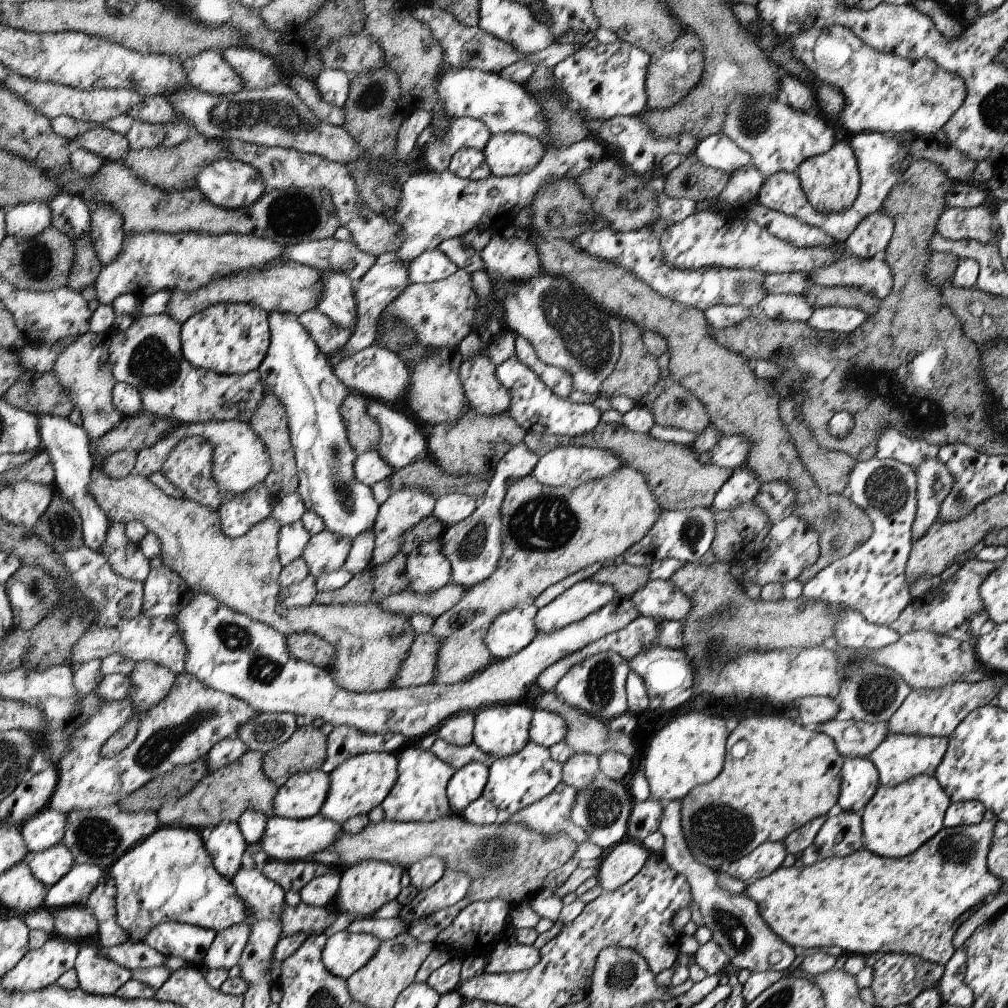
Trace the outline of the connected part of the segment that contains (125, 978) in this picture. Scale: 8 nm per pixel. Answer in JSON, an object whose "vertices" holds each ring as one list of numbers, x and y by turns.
{"vertices":[[84,940,73,967,80,982,79,988,94,995,114,995,132,979,132,972,122,967,103,952,98,944]]}

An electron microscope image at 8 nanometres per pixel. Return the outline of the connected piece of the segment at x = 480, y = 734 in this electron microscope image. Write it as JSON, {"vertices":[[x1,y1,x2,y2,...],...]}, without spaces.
{"vertices":[[525,702,516,703,498,703,483,707,475,712,473,742,477,748,480,748,485,754,491,757,491,760,514,755,521,752,524,746,527,746,529,740,529,727,533,716,534,708,528,707]]}

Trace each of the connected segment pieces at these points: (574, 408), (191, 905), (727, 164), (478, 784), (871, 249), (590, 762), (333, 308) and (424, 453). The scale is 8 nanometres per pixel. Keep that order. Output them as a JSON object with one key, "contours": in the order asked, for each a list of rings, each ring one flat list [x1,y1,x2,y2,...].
{"contours":[[[514,356,500,362,495,372,500,385,508,390,511,399,509,416,526,432,578,437,594,430,601,422,598,408,592,404,573,404,568,398,555,396,530,368]],[[164,826,157,829,145,841,135,845,121,857,106,871,106,875,112,880,111,884,117,890,116,920,118,925,129,934,129,940,133,942,143,941,154,926,164,921,187,923,213,929,216,932,249,922,249,906,237,894,233,882,217,870,213,860,210,860,209,852,202,844,202,838,198,836,194,828,180,830,180,828]],[[715,133,697,144,694,154,707,167,736,173,751,164,750,154,742,151,734,142,731,142,723,133]],[[470,762,456,771,446,790,451,812,461,814,474,800,481,797,488,778,489,768,480,762]],[[884,210,866,216,845,241,850,256,860,259,883,257,893,236,894,220]],[[575,753,563,764,562,781,580,791,593,782,599,771,598,756,585,753]],[[320,270,317,310,328,316,337,326,349,329,354,334,357,311,353,298,354,285,344,271]],[[367,398,369,402,369,414,376,418,381,429,380,443,377,452,380,454,382,461,386,462,394,472,403,467,413,464,419,459,430,457,427,446,425,432,421,432,414,422,410,421,410,416,405,416,398,408,385,406,378,400]]]}

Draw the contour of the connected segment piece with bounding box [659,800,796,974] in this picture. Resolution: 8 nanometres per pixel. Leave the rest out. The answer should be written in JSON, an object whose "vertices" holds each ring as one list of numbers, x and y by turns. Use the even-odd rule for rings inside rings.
{"vertices":[[681,800,663,803,659,832,665,839,662,860,668,864,671,870,686,878,691,891,691,898,700,907,704,925,712,931,713,942,719,945,723,954,727,955,729,962,738,970,746,969,751,974,767,972,768,970,782,973,788,971,796,961,794,949,768,928,760,917,758,906,752,900,743,894,732,894,720,889,717,886,719,872,698,863,693,854,690,853,681,826],[776,952,782,958,776,964,772,964,770,956]]}

